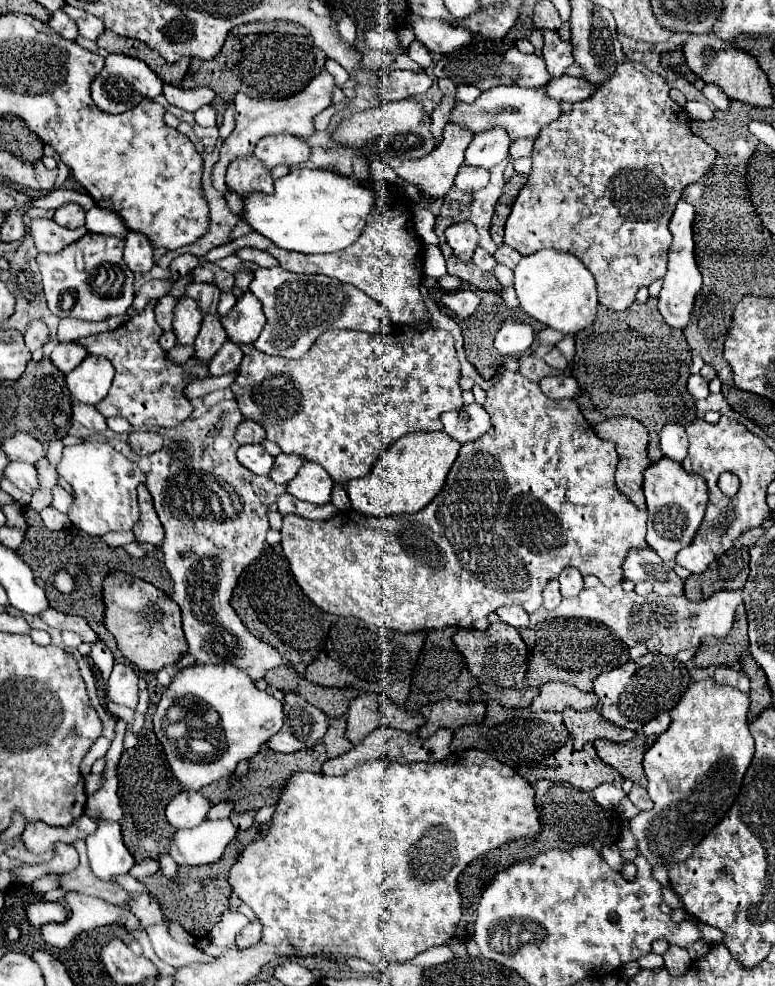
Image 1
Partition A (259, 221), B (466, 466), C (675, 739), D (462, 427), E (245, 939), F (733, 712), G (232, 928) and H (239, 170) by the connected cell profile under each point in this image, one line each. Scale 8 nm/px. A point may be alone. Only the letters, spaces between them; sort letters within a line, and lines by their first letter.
A
B
C F
D
E
G
H

